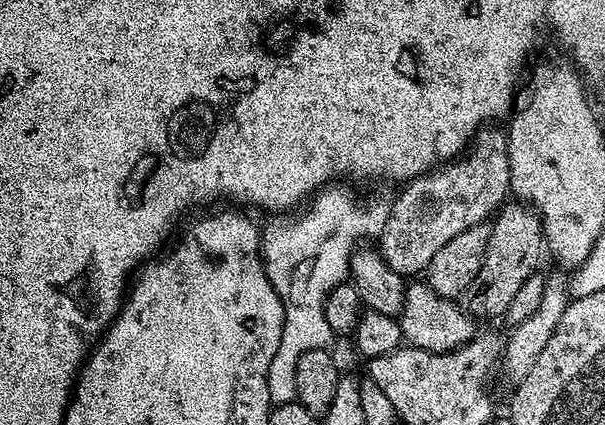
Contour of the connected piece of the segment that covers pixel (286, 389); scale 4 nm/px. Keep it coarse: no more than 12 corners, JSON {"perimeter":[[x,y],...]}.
{"perimeter":[[329,184],[262,226],[284,305],[270,403],[296,401],[296,368],[331,347],[324,305],[389,203]]}

